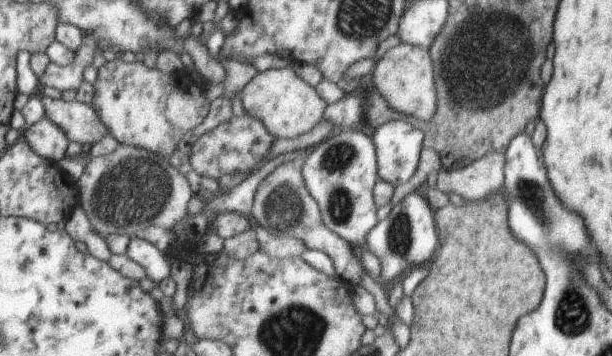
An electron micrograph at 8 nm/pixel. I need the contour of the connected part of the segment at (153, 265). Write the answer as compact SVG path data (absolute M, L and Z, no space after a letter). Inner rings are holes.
M130 233L129 246L125 252L133 262L145 268L146 277L150 278L157 286L161 280L169 277L171 263L156 246L142 238L135 238Z

